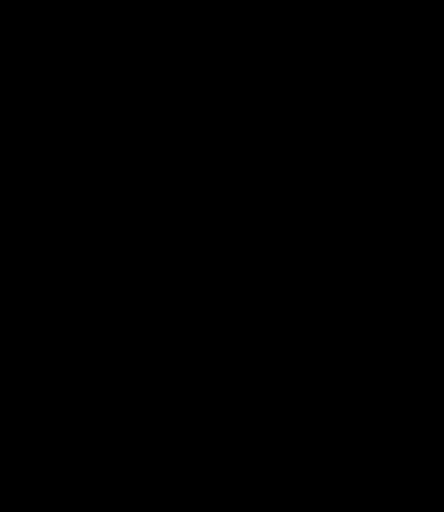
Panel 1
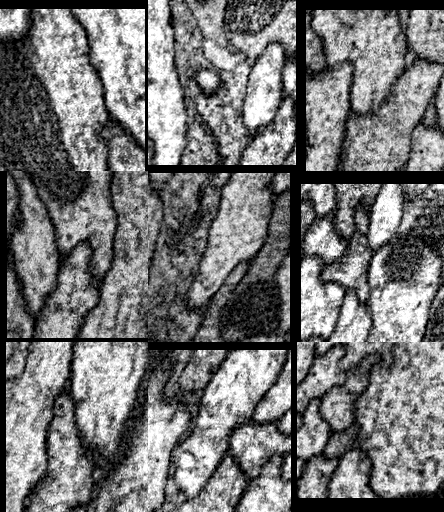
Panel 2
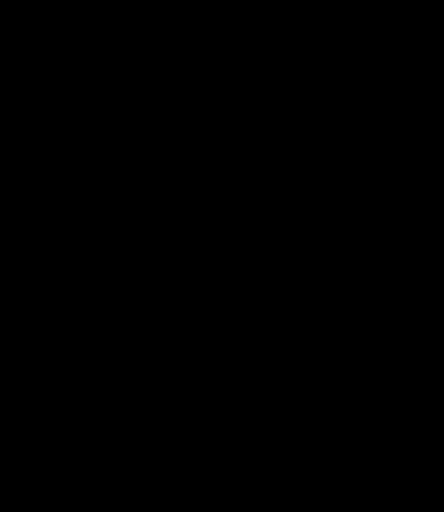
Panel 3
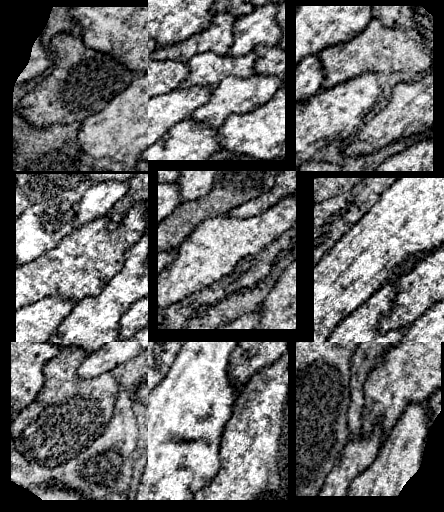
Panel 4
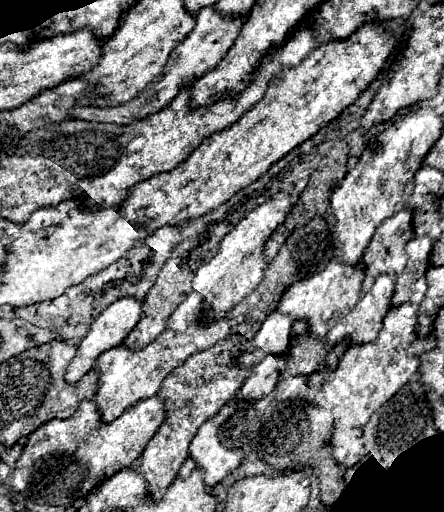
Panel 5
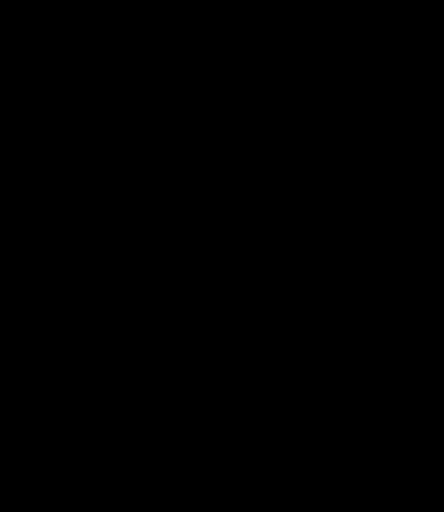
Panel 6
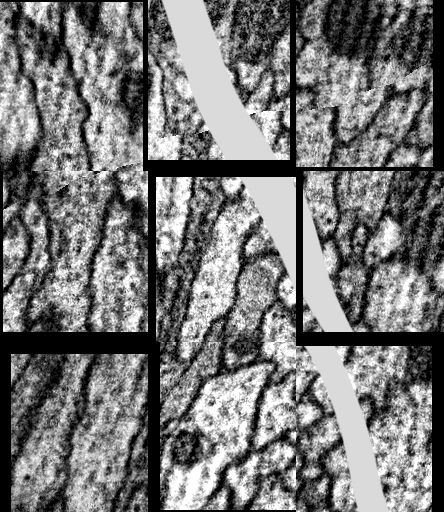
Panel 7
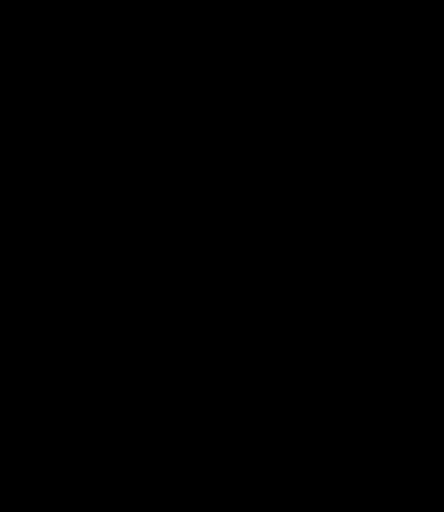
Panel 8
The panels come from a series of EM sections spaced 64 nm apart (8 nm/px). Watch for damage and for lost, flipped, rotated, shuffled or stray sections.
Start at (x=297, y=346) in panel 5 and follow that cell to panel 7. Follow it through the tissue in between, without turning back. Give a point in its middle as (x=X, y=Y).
(x=352, y=282)

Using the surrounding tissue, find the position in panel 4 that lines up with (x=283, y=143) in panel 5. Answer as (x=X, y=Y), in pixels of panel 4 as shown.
(x=369, y=225)

